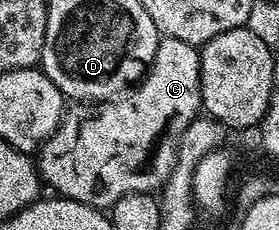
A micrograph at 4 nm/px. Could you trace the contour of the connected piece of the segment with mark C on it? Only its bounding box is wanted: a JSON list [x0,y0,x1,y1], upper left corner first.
[36,37,202,209]

